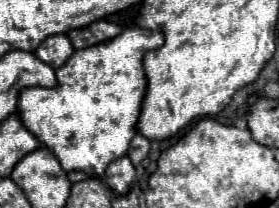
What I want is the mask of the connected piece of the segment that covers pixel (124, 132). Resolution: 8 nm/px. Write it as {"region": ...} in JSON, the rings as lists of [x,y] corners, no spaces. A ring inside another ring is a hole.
{"region":[[[129,26],[109,42],[75,50],[75,54],[67,60],[67,64],[55,70],[55,76],[57,76],[55,88],[31,86],[19,92],[17,112],[19,112],[23,126],[55,154],[55,158],[59,160],[65,172],[79,170],[79,172],[85,172],[87,176],[101,178],[105,174],[107,164],[111,164],[111,160],[117,160],[119,156],[127,154],[129,142],[137,134],[137,118],[141,110],[141,100],[147,90],[147,78],[143,72],[143,56],[145,52],[155,50],[159,46],[163,46],[161,32],[151,32],[139,26]]]}

